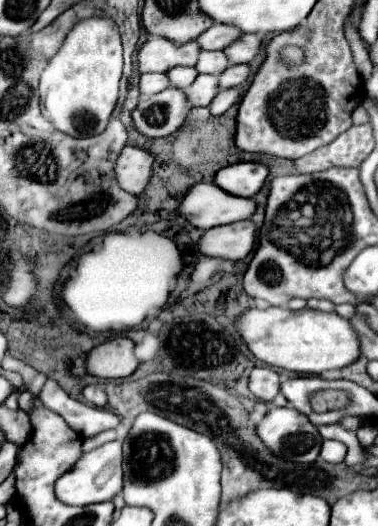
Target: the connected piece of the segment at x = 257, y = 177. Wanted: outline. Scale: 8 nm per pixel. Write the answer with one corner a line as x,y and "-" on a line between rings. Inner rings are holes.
239,162
221,168
215,174
213,182
221,186
221,190
225,190
227,194
251,198
263,186
265,178
267,178
267,166
257,162

